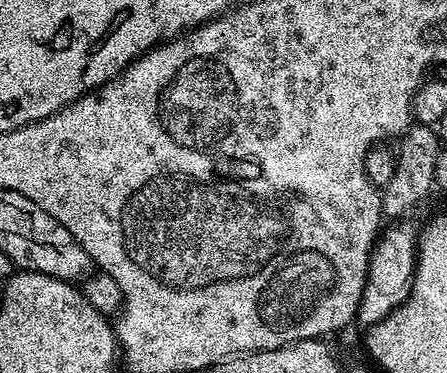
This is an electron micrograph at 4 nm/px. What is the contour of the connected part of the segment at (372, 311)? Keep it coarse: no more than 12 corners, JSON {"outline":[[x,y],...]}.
{"outline":[[398,221],[373,245],[356,321],[367,329],[407,301],[419,228]]}

